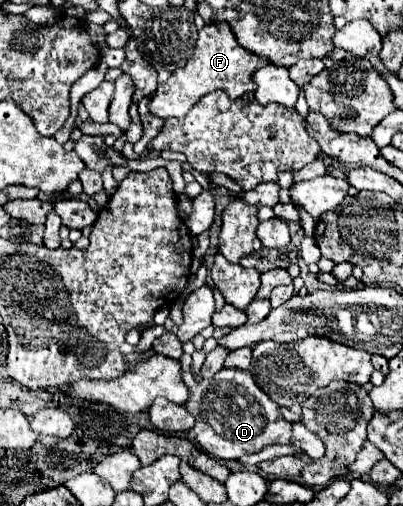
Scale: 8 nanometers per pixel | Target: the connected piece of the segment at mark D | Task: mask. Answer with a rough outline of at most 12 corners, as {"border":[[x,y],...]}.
{"border":[[244,369],[190,385],[196,441],[218,461],[290,443]]}

